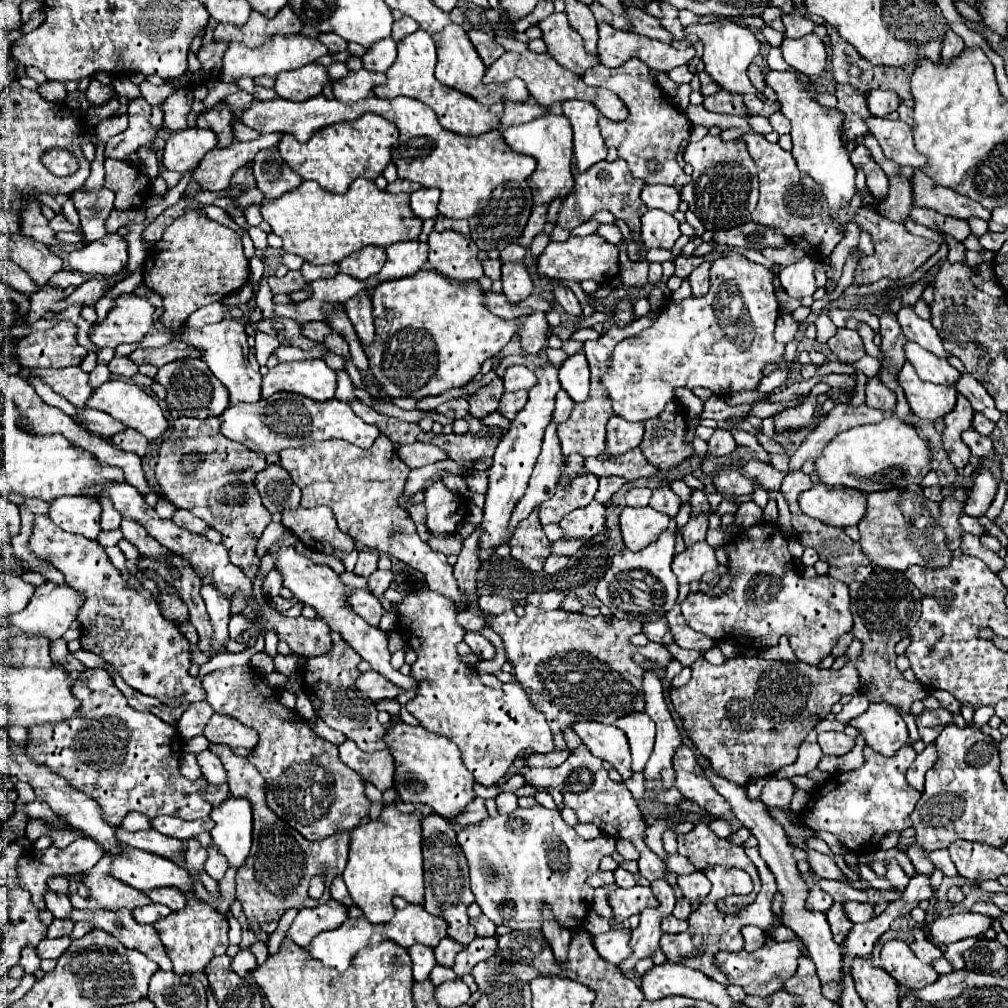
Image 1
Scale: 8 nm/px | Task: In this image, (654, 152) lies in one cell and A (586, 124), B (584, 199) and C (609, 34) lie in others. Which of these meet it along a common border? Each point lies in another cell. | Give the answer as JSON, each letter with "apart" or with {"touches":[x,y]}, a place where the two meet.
{"A":{"touches":[603,139]},"B":{"touches":[630,170]},"C":{"touches":[625,61]}}

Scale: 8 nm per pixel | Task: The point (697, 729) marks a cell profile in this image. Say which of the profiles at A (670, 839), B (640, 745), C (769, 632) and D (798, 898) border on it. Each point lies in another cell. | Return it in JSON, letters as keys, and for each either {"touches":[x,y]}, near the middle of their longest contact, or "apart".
{"A":"apart","B":"apart","C":{"touches":[806,662]},"D":{"touches":[727,779]}}

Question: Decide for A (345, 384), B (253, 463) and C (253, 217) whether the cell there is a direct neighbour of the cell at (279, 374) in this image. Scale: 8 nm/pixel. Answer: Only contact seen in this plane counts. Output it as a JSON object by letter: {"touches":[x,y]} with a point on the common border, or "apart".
{"A":{"touches":[336,383]},"B":"apart","C":"apart"}

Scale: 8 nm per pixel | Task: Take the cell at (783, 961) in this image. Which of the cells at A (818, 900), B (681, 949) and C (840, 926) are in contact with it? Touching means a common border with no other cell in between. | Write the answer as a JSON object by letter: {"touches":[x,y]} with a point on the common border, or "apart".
{"A":"apart","B":{"touches":[718,966]},"C":"apart"}

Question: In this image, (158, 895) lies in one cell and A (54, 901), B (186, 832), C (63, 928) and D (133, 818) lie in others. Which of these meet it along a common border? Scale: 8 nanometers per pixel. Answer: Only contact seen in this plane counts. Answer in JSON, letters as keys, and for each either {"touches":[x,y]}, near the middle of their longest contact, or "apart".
{"A":"apart","B":"apart","C":"apart","D":"apart"}

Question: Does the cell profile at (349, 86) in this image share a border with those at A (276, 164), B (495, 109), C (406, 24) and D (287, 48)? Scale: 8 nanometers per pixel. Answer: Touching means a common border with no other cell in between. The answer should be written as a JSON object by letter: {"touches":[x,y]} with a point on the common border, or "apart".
{"A":"apart","B":{"touches":[380,85]},"C":"apart","D":"apart"}

